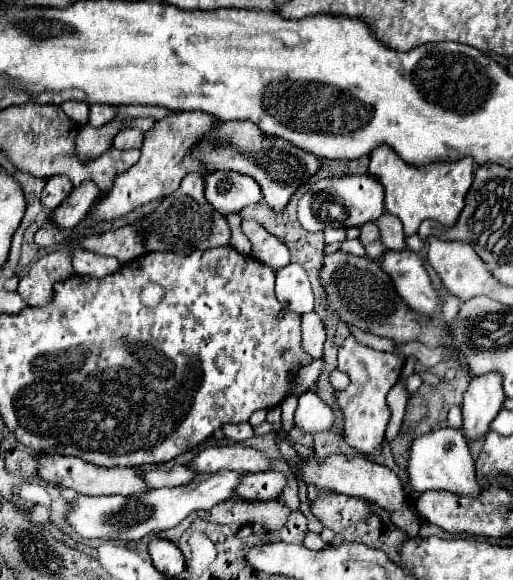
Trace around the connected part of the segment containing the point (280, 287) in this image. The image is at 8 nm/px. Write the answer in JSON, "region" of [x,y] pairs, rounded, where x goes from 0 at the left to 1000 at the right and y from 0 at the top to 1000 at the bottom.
{"region":[[[559,455],[556,462],[540,466],[536,507],[563,538],[595,541],[610,534],[610,500],[591,459]]]}

